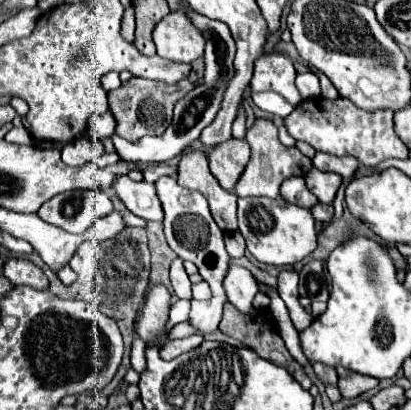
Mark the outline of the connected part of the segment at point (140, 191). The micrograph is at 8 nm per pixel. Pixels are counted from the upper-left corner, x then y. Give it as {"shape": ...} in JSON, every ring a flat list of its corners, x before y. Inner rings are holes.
{"shape":[[116,178,114,192,126,204,126,208,144,218,144,220,162,220,162,206,156,196,154,184,148,182,134,182,132,178]]}

